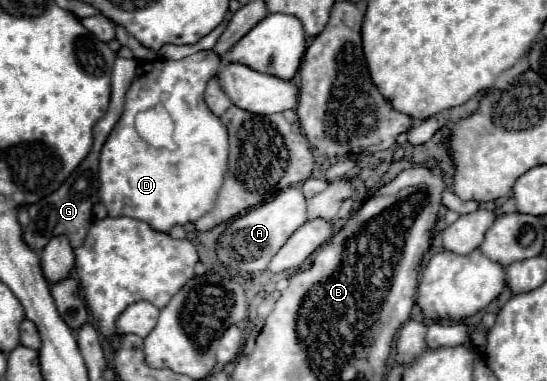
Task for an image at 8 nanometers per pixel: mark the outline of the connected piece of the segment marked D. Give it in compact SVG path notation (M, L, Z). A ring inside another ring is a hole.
M198 51L194 55L188 55L178 61L162 61L162 79L158 71L146 73L142 71L130 85L126 93L126 105L120 121L110 131L102 153L100 153L100 201L104 203L110 217L132 217L138 221L144 221L152 225L152 229L170 233L174 225L186 225L200 219L204 213L212 211L212 205L216 201L216 193L220 191L220 185L224 181L224 169L228 165L228 129L224 129L224 123L220 117L216 117L208 105L204 103L204 89L210 77L214 77L220 67L222 59L216 57L212 51ZM162 93L168 93L168 113L174 121L174 133L176 133L176 151L166 149L154 149L150 147L134 127L134 117L138 111L146 111L154 107L154 103L160 101Z

